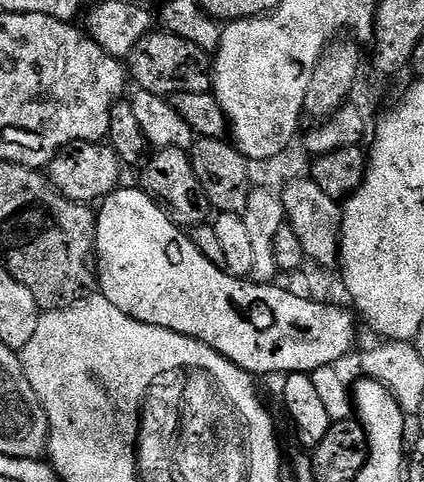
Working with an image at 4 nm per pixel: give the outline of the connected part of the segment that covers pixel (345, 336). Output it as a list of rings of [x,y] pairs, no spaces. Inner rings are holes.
[[[118,188],[114,190],[113,193],[101,200],[100,207],[102,207],[102,211],[99,209],[96,214],[98,220],[96,244],[94,245],[96,251],[96,286],[102,297],[107,298],[112,304],[116,304],[116,308],[120,308],[120,312],[124,312],[144,324],[168,328],[177,334],[195,338],[197,342],[202,342],[208,348],[212,348],[218,354],[222,354],[229,362],[234,362],[241,370],[245,370],[251,376],[259,376],[258,374],[279,374],[279,376],[287,374],[311,375],[316,369],[324,368],[325,366],[333,367],[335,364],[338,364],[338,361],[353,348],[354,322],[356,323],[356,318],[349,309],[346,311],[344,307],[333,306],[330,302],[314,302],[315,299],[313,297],[301,298],[300,296],[292,296],[292,292],[285,285],[278,286],[279,284],[256,282],[227,273],[223,267],[212,264],[202,255],[196,248],[196,244],[192,244],[189,233],[183,227],[177,226],[166,214],[166,211],[149,194],[146,194],[140,188],[133,189],[123,190],[123,188]]]

